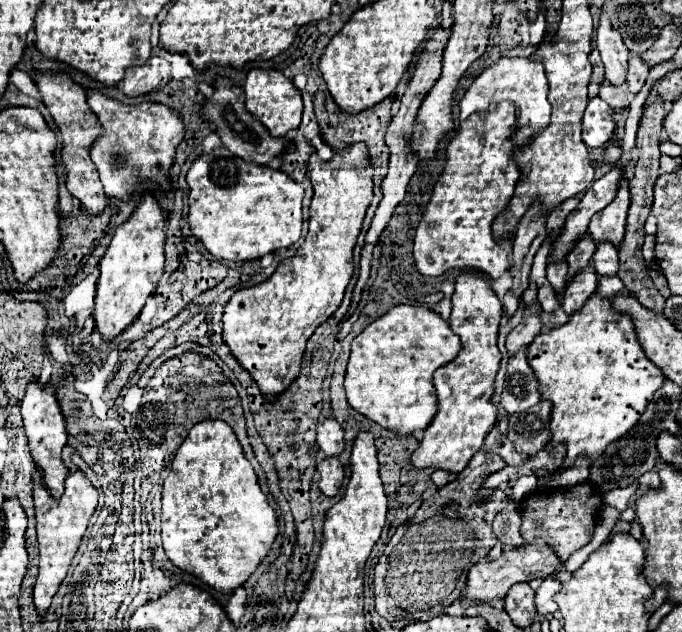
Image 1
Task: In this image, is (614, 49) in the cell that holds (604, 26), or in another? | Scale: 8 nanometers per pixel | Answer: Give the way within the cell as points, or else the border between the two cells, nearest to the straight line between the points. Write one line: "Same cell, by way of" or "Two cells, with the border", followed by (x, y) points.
Same cell, by way of (602, 41)

